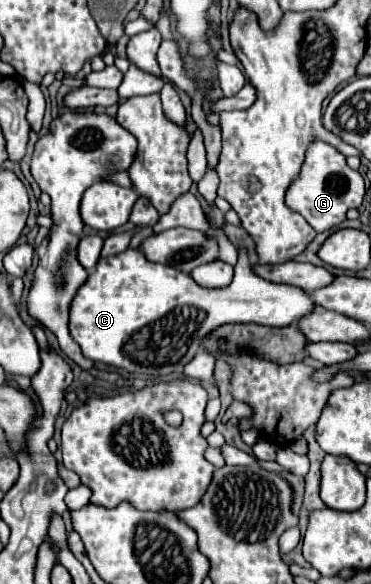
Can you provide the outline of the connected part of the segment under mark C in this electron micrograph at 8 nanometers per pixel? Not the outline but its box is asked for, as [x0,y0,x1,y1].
[69,248,317,376]

